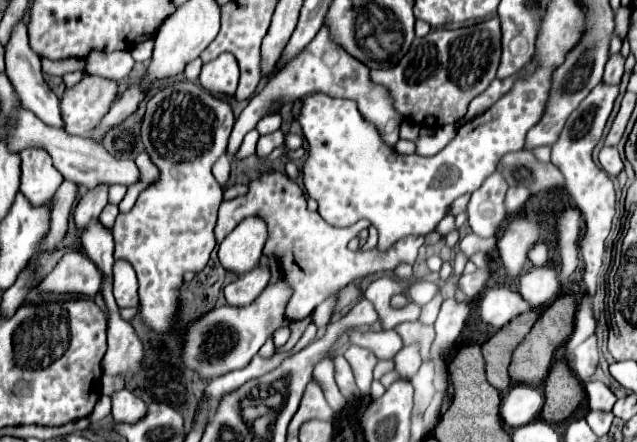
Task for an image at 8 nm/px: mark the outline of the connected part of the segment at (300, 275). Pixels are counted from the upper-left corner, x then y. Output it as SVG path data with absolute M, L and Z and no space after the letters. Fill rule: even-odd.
M288 166L285 171L287 175L284 175L284 173L268 173L268 175L262 175L260 179L256 179L256 181L250 183L248 195L238 197L238 199L232 199L232 201L222 201L220 211L218 211L218 223L216 223L216 229L214 229L214 237L216 237L216 239L224 239L244 217L250 217L250 215L260 217L260 219L268 225L268 239L266 239L263 254L274 255L274 257L278 259L278 265L280 265L282 275L284 275L284 281L286 281L288 287L292 289L292 297L290 297L288 303L286 303L286 319L304 319L304 317L312 315L312 311L314 311L326 297L330 297L332 293L336 293L336 291L338 291L342 285L346 285L352 277L360 277L360 275L368 275L368 273L376 273L376 271L392 271L392 269L398 265L398 261L392 261L392 257L376 255L374 251L362 251L362 249L350 251L347 247L349 241L358 237L359 233L364 230L365 227L370 226L370 223L360 221L351 227L330 227L326 221L322 221L322 217L318 215L318 212L312 212L317 211L317 202L309 198L307 203L311 211L308 211L304 191L302 191L294 181L290 181L290 178L295 179L299 176L297 166ZM280 249L306 250L292 250L293 255L278 255L278 253L281 253ZM306 255L312 255L312 259L306 261Z

